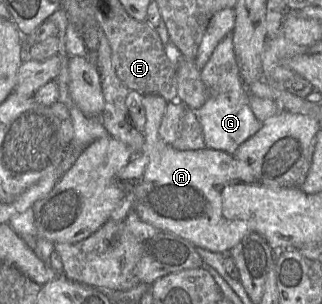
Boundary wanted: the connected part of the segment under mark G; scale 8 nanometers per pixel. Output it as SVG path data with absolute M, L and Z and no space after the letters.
M232 33L226 35L216 46L201 70L201 78L207 88L208 98L195 112L202 128L205 146L234 155L243 142L258 132L263 122L255 116L249 106L249 92L240 76Z

